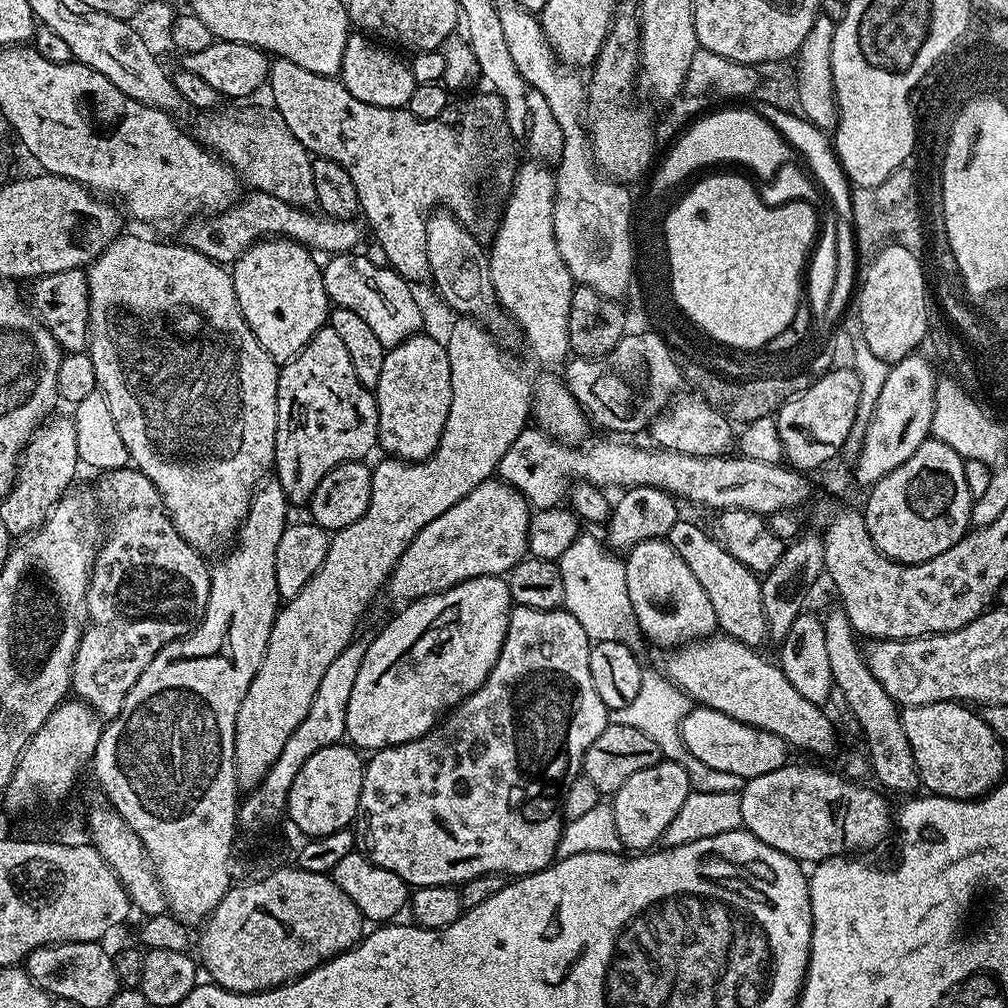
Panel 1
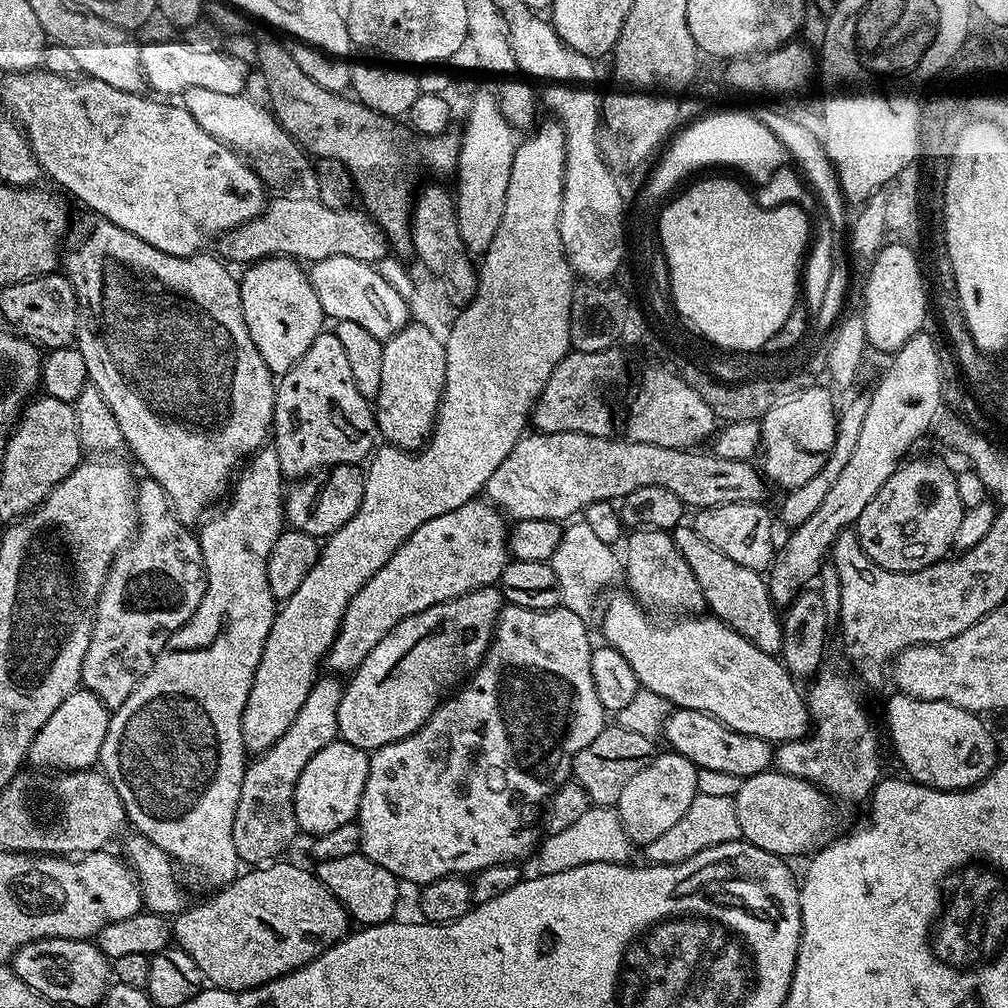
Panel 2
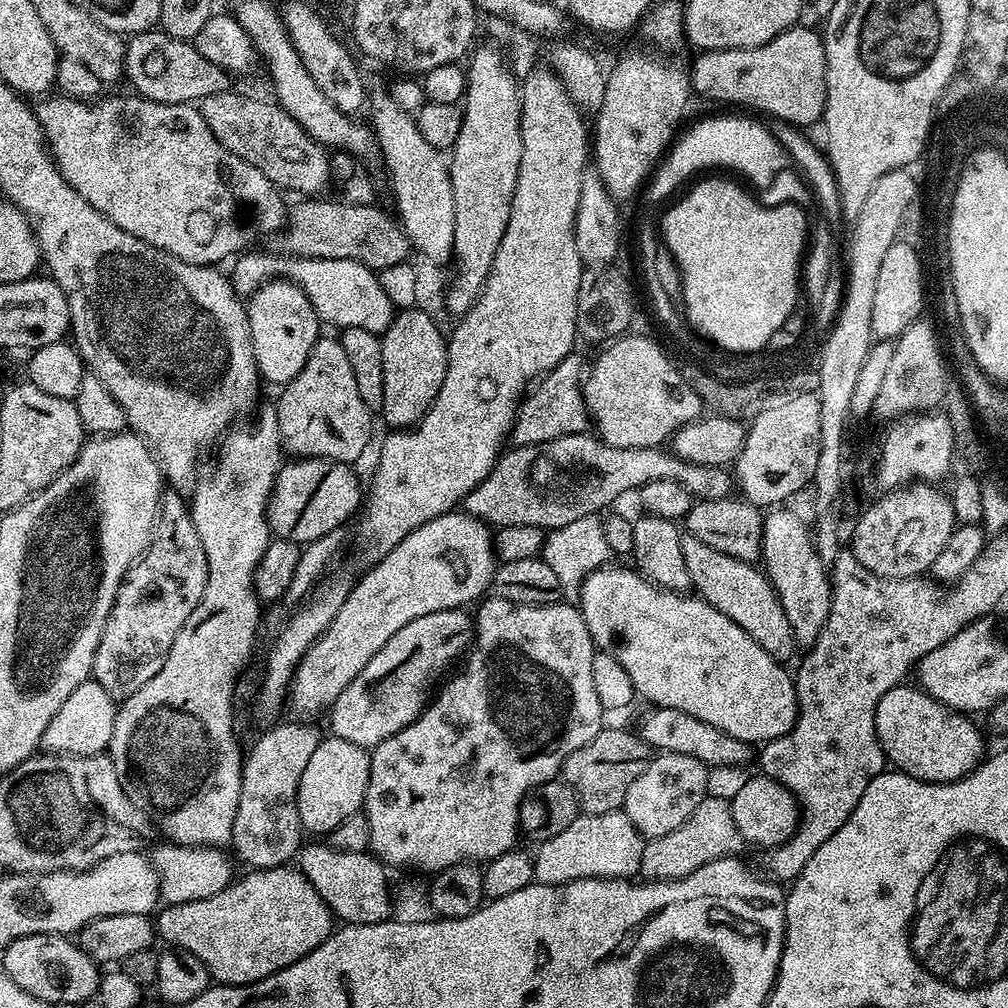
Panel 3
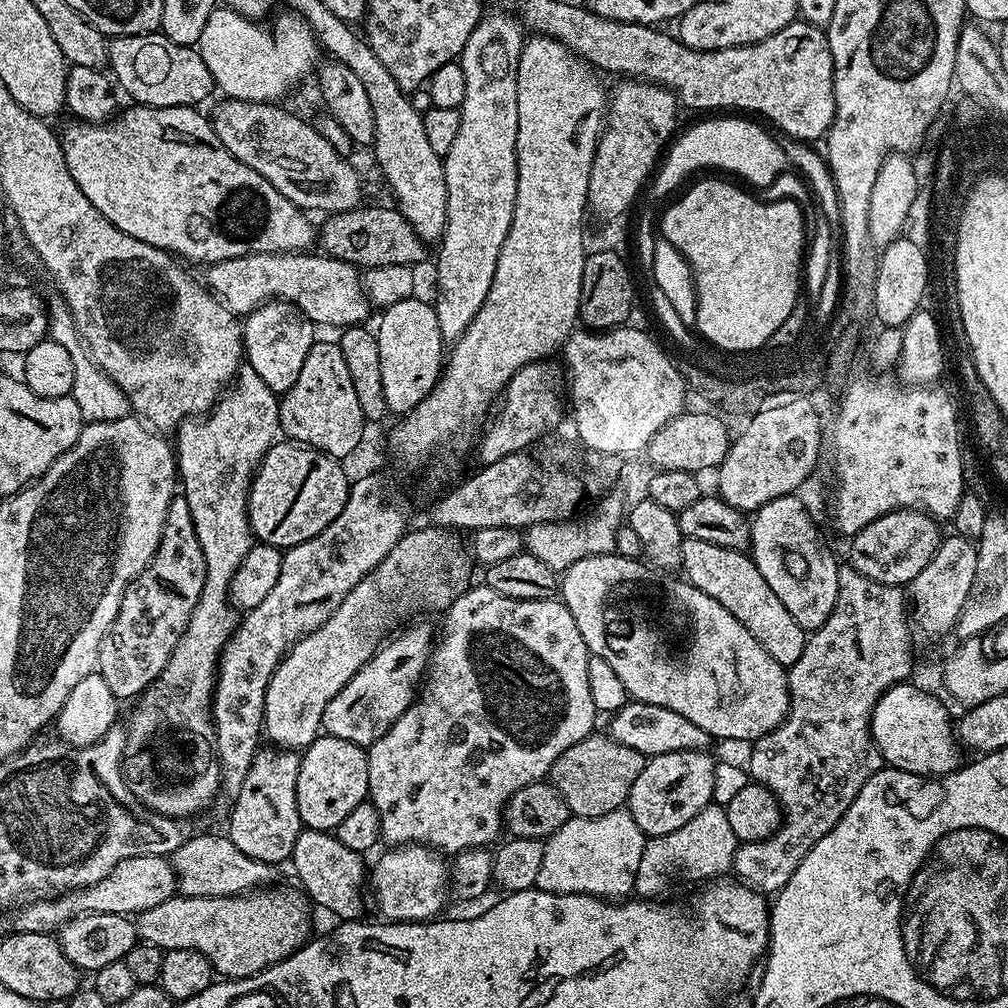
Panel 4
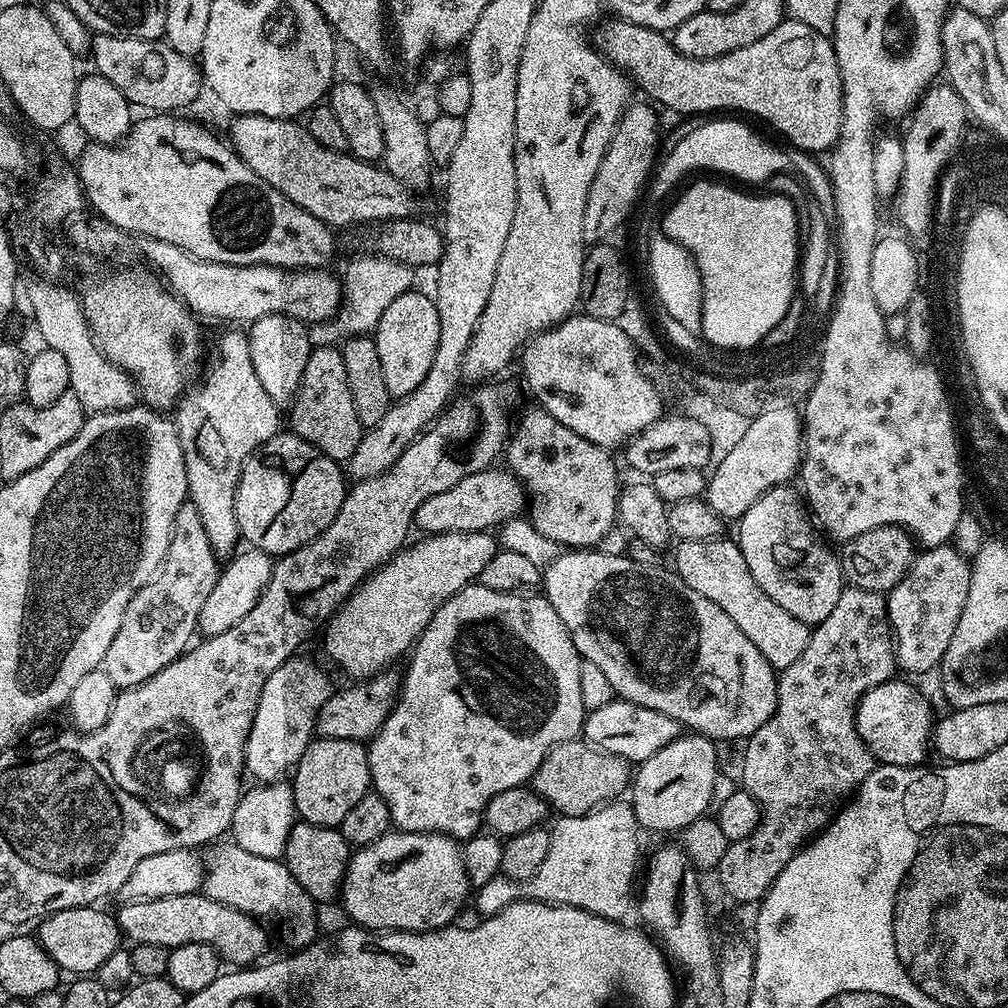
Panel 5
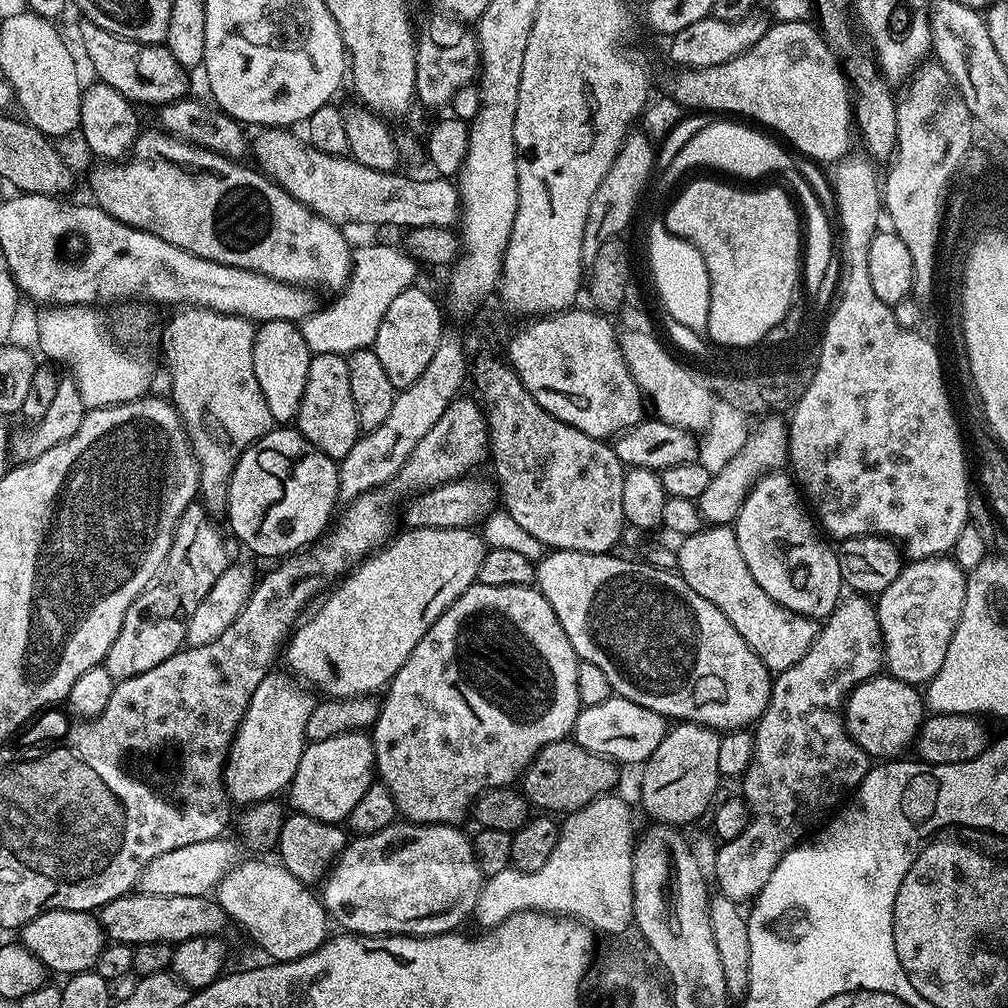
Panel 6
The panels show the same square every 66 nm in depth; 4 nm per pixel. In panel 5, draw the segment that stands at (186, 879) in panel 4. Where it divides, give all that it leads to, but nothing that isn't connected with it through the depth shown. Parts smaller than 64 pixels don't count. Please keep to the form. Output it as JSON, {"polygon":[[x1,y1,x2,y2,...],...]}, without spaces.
{"polygon":[[228,842,225,848,213,854,212,861,207,861,202,892,214,902,230,906,261,922,277,920,289,949,307,948,317,939,317,901,296,881,294,874,290,874,283,859,258,858,258,854,250,854,250,850,242,850,234,842]]}

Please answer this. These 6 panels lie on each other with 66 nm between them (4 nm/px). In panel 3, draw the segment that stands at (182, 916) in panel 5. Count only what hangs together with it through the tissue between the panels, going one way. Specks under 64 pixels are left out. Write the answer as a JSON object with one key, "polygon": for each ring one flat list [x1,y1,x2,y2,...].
{"polygon":[[281,866,278,868,261,868,259,870,249,871,247,874,249,876,244,876,241,878,241,880,240,880,240,877,233,879,232,883,229,884,227,888,223,888,218,894,214,894,210,898,202,898,198,902,186,902,185,904,169,904,167,906,161,907,159,909,159,911,157,911,155,913,155,916,154,916,154,927,156,930,157,937,159,937,159,939,161,941,164,939,165,942,168,943,165,945,175,946,177,949,179,949,179,951,189,952,190,954,194,954,194,958,198,958,200,961,202,961,202,963,204,965,206,965,206,967,208,967,209,977,211,977,211,979,213,981,215,981,215,983,217,985,221,985,221,984,239,984,239,985,241,985,241,984,257,984,257,982,259,982,259,980,261,980,262,978,266,978,270,974,274,974,275,972,277,972,278,970,282,970,283,968,289,968,294,962,298,962,298,958,302,958,306,954,310,954,310,950,314,950,318,946,322,946,322,942,326,942,326,938,328,936,332,935,332,933,334,931,334,917,332,915,332,911,330,911,330,909,326,906,326,902,322,902,322,898,318,894,318,890,314,890,314,886,310,886,310,882,308,881,308,879,306,879,304,877,304,875,302,875,302,873,300,873,299,870,297,870,295,867]]}

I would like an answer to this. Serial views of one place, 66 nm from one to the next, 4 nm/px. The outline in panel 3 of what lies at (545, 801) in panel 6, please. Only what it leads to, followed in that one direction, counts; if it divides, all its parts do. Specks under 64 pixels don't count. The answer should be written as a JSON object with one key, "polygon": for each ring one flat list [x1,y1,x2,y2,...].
{"polygon":[[601,727,598,735,586,746,574,750,566,758,562,769,562,779,574,790,580,803,581,813,606,814,619,812,624,807,626,790,634,783,634,778,646,770,649,760,653,759,653,749,640,739,635,731,627,732,624,728]]}

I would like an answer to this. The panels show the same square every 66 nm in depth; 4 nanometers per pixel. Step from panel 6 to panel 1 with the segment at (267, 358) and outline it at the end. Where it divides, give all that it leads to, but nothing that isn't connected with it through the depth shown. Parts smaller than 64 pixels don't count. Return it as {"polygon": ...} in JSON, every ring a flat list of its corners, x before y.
{"polygon":[[265,238,257,240,249,246,231,265,234,294,238,298,238,306,258,342,278,362,293,360,304,349,306,342,314,338,318,329,328,324,330,301,324,285,324,274,321,265,316,265,317,257,309,249,298,242,283,238]]}

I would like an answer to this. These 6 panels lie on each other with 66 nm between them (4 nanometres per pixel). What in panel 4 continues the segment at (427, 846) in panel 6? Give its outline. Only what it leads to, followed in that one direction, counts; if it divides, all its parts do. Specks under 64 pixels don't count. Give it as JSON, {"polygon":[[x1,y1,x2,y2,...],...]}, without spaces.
{"polygon":[[424,844,389,847,370,868,370,892,376,895,376,908,388,922,428,922,439,917,444,899,449,899,449,861,435,848]]}

